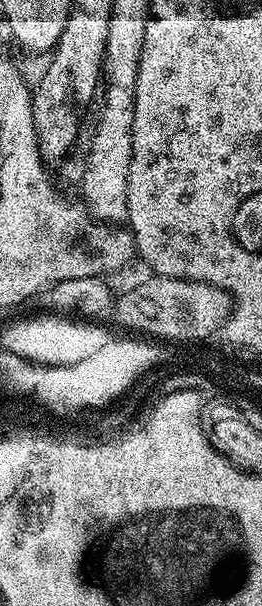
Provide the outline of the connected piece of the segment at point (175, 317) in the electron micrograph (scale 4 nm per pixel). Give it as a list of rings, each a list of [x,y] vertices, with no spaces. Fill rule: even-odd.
[[[156,274],[150,277],[150,280],[116,297],[111,316],[123,327],[146,332],[144,335],[149,338],[156,338],[162,332],[164,341],[168,342],[173,333],[202,333],[209,329],[219,331],[233,314],[233,298],[219,286],[202,280],[180,280]]]

